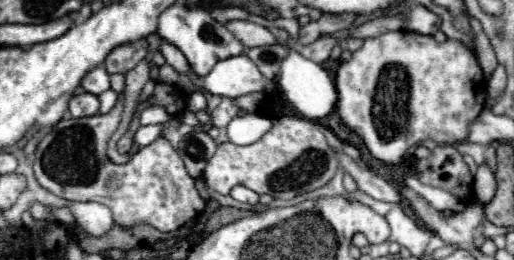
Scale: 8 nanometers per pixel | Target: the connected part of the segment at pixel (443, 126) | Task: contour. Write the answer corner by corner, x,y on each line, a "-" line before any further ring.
404,29
364,39
362,47
352,53
350,61
340,65
336,73
336,91
336,111
342,121
362,135
370,153
384,163
400,163
406,151
420,145
424,139
432,139
436,143
464,141
468,135
468,123
478,117
486,101
482,69
474,51
464,41
446,39
440,43
432,35
420,35

